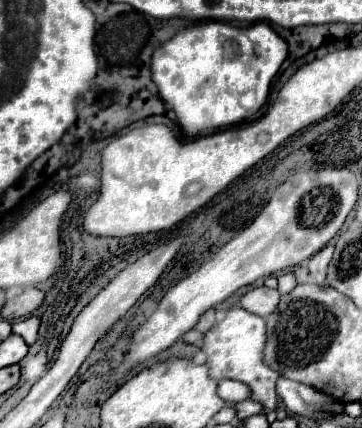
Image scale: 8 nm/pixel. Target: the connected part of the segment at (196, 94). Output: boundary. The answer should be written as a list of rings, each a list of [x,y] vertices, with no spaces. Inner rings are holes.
[[[209,20],[181,28],[173,38],[155,48],[151,56],[151,80],[155,82],[161,100],[175,112],[181,132],[189,138],[197,138],[217,128],[225,128],[251,118],[265,104],[271,81],[287,57],[287,42],[263,22],[241,29],[226,22]]]

